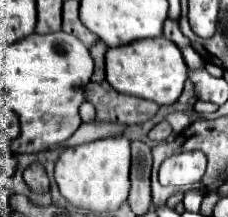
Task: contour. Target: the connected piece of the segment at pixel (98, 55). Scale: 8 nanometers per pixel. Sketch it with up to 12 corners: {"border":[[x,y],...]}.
{"border":[[104,41],[90,47],[94,59],[92,81],[104,81],[104,55],[108,47]]}

